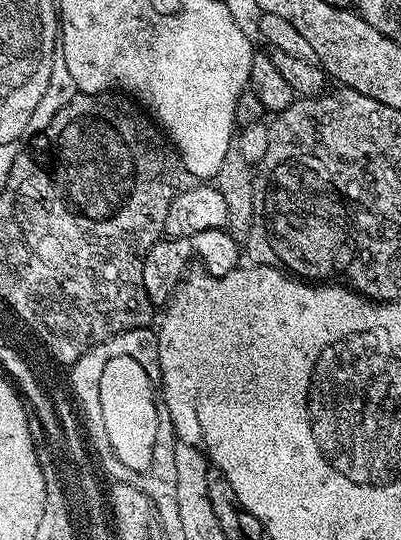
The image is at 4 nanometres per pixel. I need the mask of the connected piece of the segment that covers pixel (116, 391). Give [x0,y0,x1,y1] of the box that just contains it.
[99,359,158,472]

